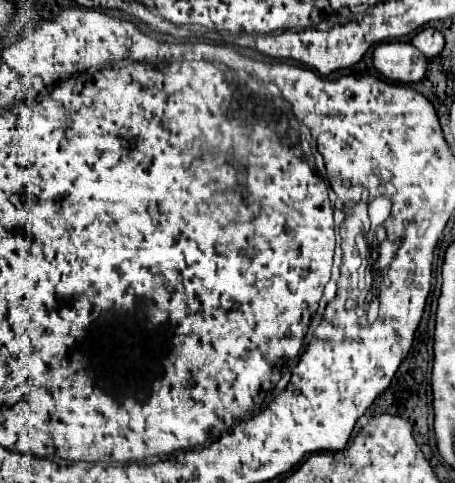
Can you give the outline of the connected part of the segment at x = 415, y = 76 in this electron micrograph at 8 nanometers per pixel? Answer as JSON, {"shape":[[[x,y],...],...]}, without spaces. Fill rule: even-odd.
{"shape":[[[383,42],[373,52],[373,66],[391,82],[413,84],[425,76],[427,58],[407,42]]]}

